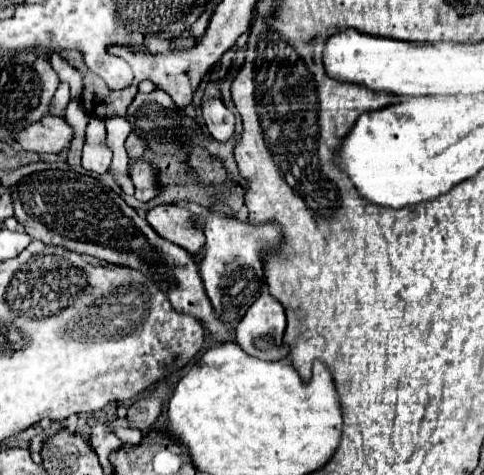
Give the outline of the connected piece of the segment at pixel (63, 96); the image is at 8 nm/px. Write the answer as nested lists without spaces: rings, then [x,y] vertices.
[[[59,84],[59,88],[57,88],[57,96],[55,96],[55,100],[53,100],[53,112],[51,114],[55,114],[55,116],[63,116],[65,114],[65,106],[67,106],[67,102],[71,100],[71,96],[69,96],[69,84]]]

